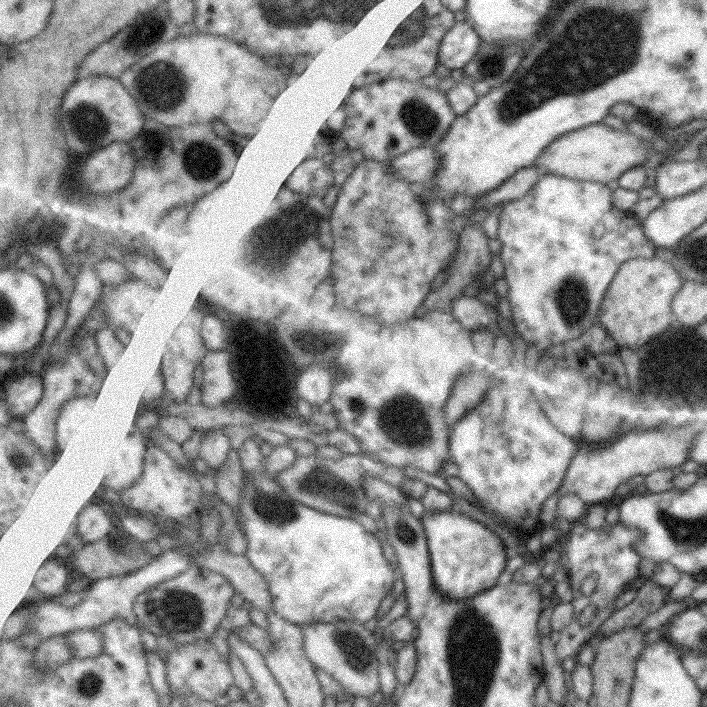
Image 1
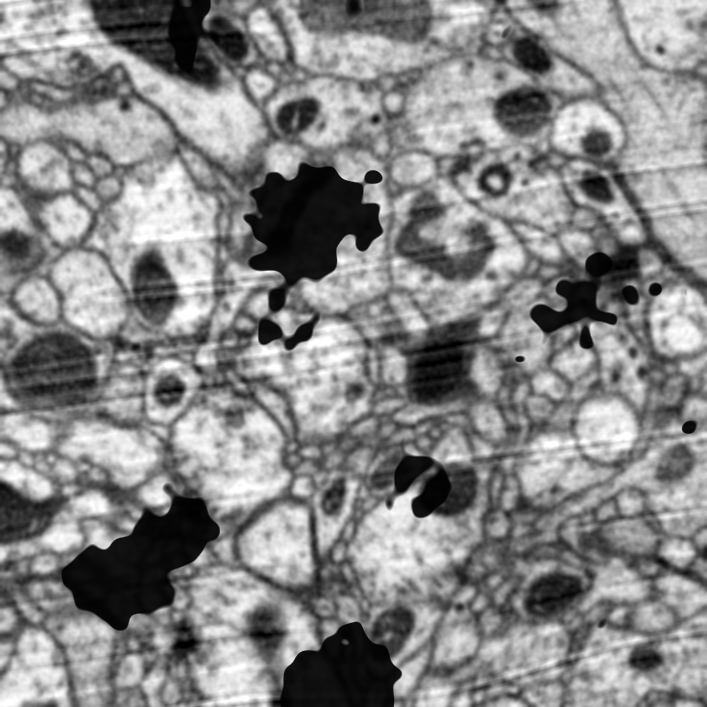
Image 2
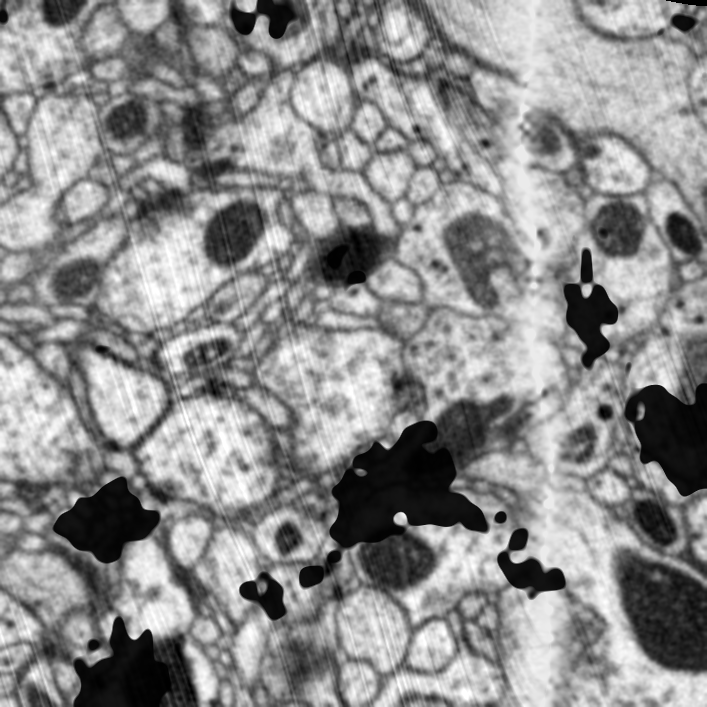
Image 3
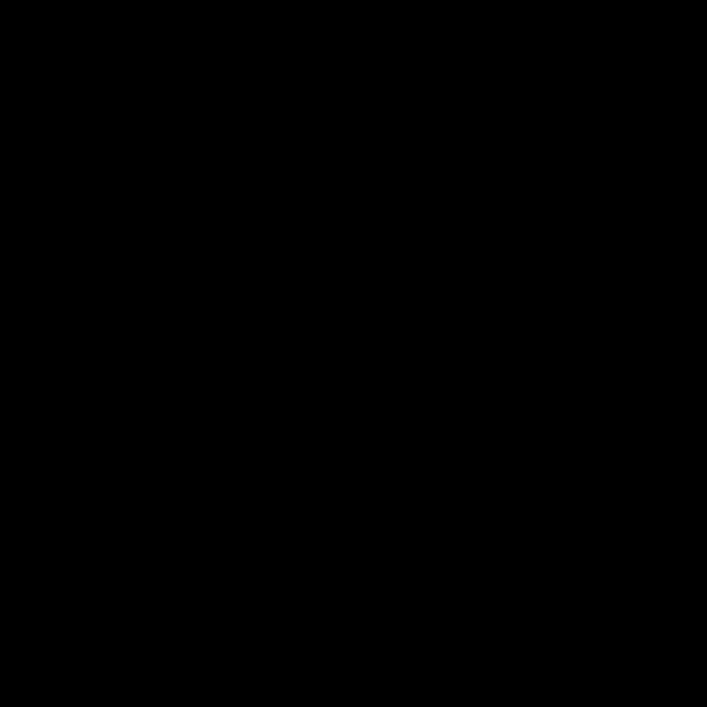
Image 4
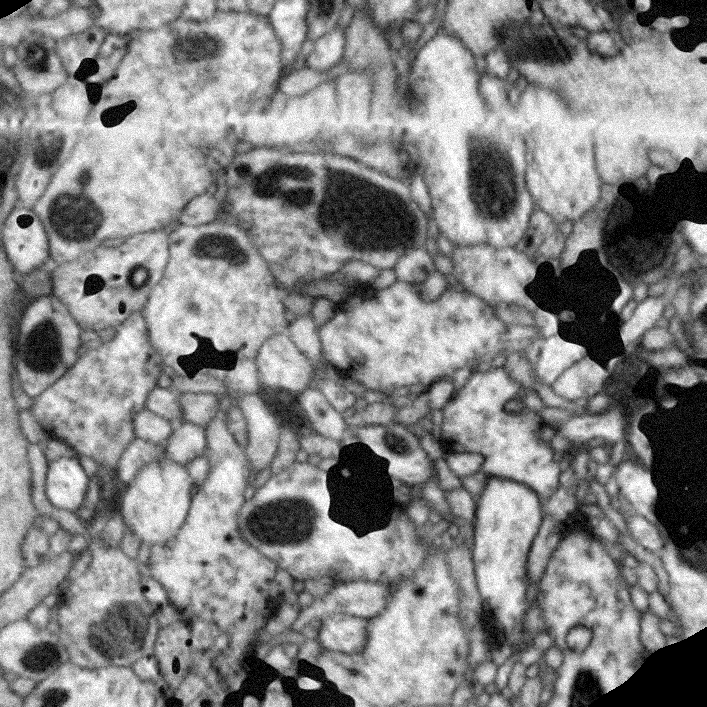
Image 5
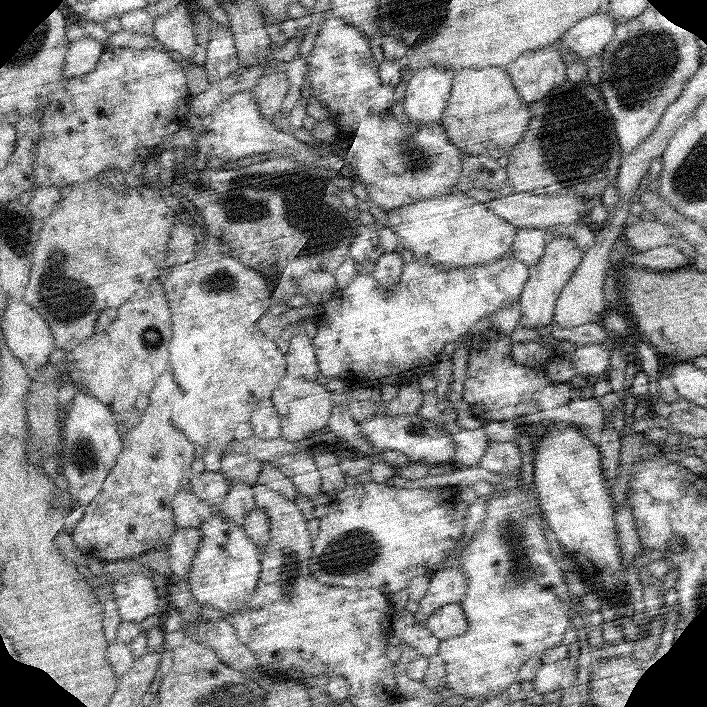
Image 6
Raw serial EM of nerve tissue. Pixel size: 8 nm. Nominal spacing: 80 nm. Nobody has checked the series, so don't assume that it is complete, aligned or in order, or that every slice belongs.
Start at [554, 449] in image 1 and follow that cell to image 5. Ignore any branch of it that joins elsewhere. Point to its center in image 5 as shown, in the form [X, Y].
[475, 419]

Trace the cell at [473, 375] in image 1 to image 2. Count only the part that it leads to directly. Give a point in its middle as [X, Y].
[265, 396]

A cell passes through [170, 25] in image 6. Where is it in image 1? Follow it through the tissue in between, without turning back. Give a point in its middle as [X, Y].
[458, 46]

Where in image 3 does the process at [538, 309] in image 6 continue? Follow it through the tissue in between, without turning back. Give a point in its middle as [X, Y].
[229, 573]

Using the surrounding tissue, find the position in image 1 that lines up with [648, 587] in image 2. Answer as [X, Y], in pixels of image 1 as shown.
[78, 611]

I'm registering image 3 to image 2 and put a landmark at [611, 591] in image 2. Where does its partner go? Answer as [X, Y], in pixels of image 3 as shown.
[134, 61]

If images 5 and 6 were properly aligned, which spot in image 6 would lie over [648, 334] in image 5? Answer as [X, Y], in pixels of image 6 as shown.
[627, 231]

